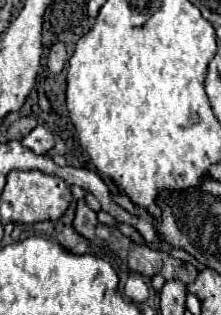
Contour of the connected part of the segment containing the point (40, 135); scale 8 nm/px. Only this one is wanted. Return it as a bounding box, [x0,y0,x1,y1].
[22,125,56,155]

